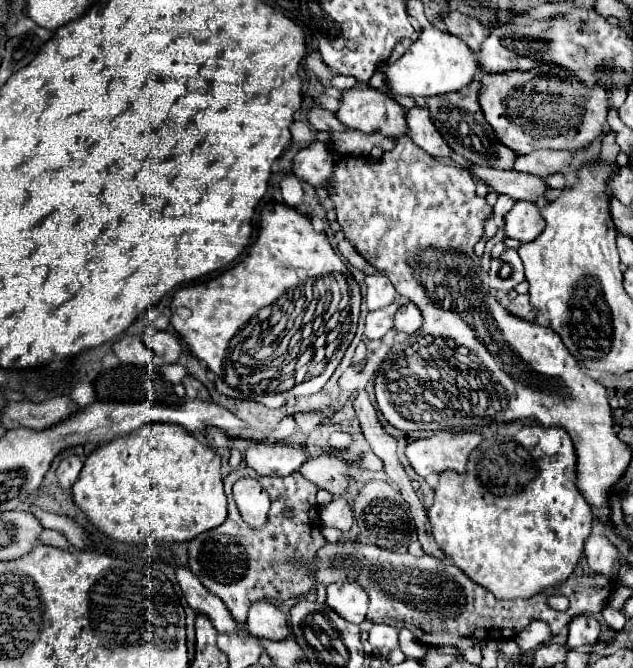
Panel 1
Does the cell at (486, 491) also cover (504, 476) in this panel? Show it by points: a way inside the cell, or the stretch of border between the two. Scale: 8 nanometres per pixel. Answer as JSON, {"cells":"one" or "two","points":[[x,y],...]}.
{"cells":"one","points":[[493,481]]}

